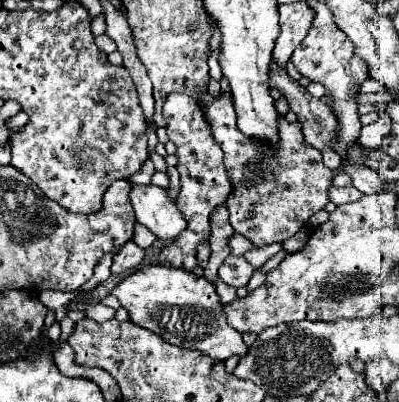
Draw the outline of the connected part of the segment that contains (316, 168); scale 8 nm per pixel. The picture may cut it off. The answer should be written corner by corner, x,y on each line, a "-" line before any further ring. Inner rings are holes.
204,94
200,98
206,108
206,120
212,126
214,140
224,152
224,164
228,178
232,182
232,194
228,196
230,222
236,234
248,238
254,246
268,246
274,242
284,242
294,236
312,214
324,210
328,204
326,188
332,184
332,178
338,174
322,164
322,154
304,140
302,128
298,122
282,120
282,150
278,154
270,154
270,150
262,150
262,146
254,146
236,126
232,98
228,94
220,94
212,98

